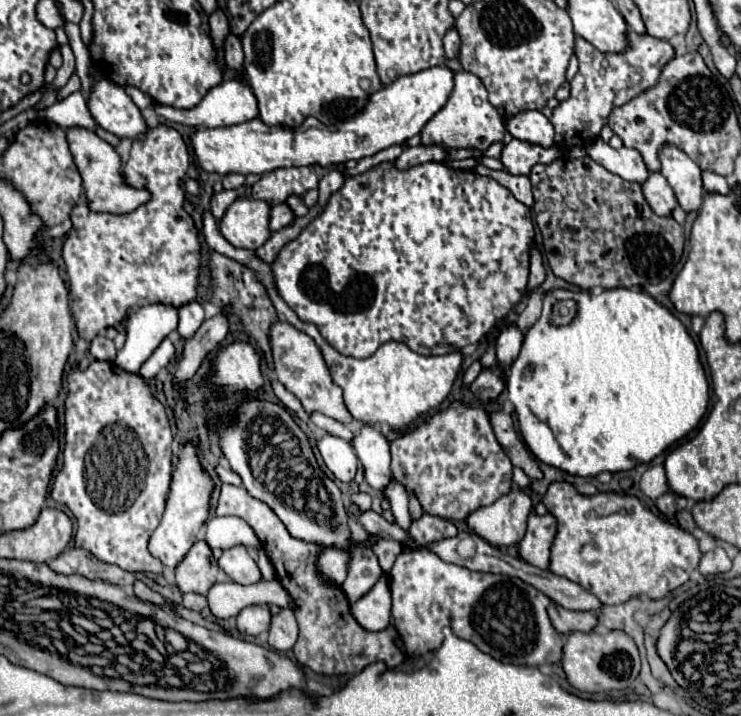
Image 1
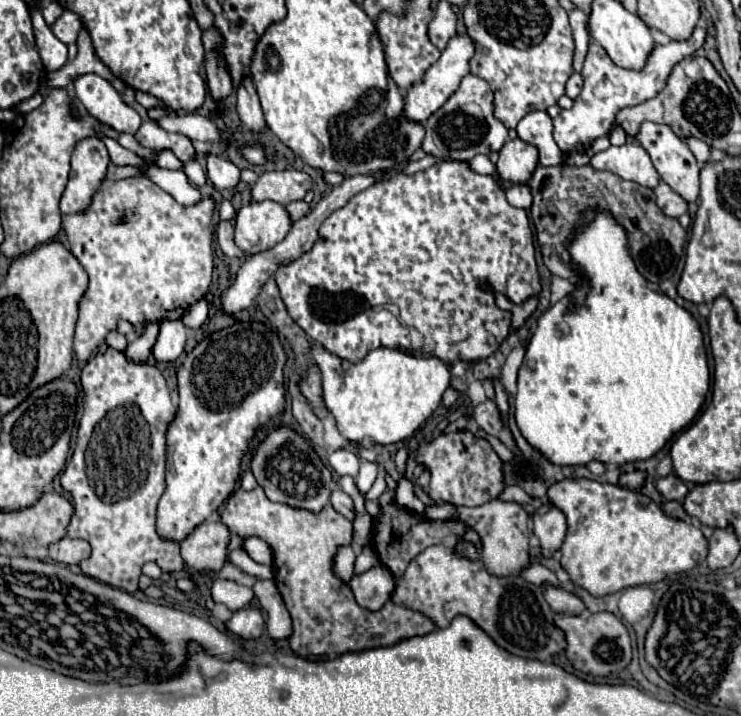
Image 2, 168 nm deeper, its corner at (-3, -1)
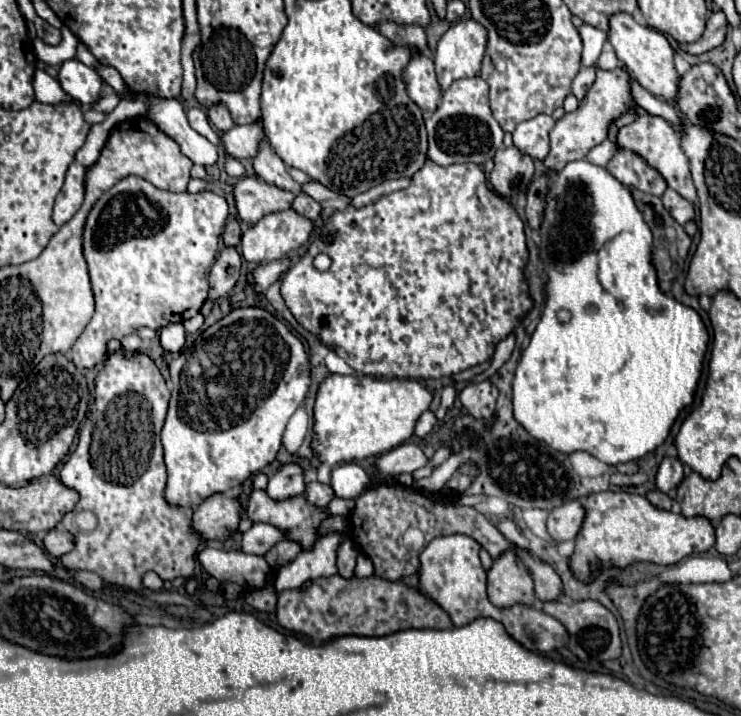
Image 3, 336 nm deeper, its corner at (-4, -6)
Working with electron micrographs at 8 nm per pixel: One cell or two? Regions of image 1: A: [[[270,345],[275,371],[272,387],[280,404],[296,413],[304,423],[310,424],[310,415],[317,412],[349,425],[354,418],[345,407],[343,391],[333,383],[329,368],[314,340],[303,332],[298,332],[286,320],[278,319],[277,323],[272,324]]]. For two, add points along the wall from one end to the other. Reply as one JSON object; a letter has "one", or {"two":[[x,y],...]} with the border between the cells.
{"A":{"two":[[274,378],[298,400],[304,411],[309,415]]}}

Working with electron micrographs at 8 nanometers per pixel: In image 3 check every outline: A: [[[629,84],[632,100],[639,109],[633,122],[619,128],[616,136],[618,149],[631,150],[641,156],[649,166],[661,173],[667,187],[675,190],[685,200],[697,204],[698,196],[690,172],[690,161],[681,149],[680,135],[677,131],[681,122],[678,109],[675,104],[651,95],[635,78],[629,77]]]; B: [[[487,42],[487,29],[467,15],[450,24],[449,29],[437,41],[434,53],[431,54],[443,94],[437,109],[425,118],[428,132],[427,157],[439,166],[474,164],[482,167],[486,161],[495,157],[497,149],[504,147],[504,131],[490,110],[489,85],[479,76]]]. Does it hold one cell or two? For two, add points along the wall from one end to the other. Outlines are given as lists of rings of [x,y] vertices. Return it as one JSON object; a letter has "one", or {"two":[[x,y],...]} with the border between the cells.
{"A":{"two":[[639,108],[663,117],[676,128]]},"B":{"two":[[478,75],[456,79],[443,91]]}}

